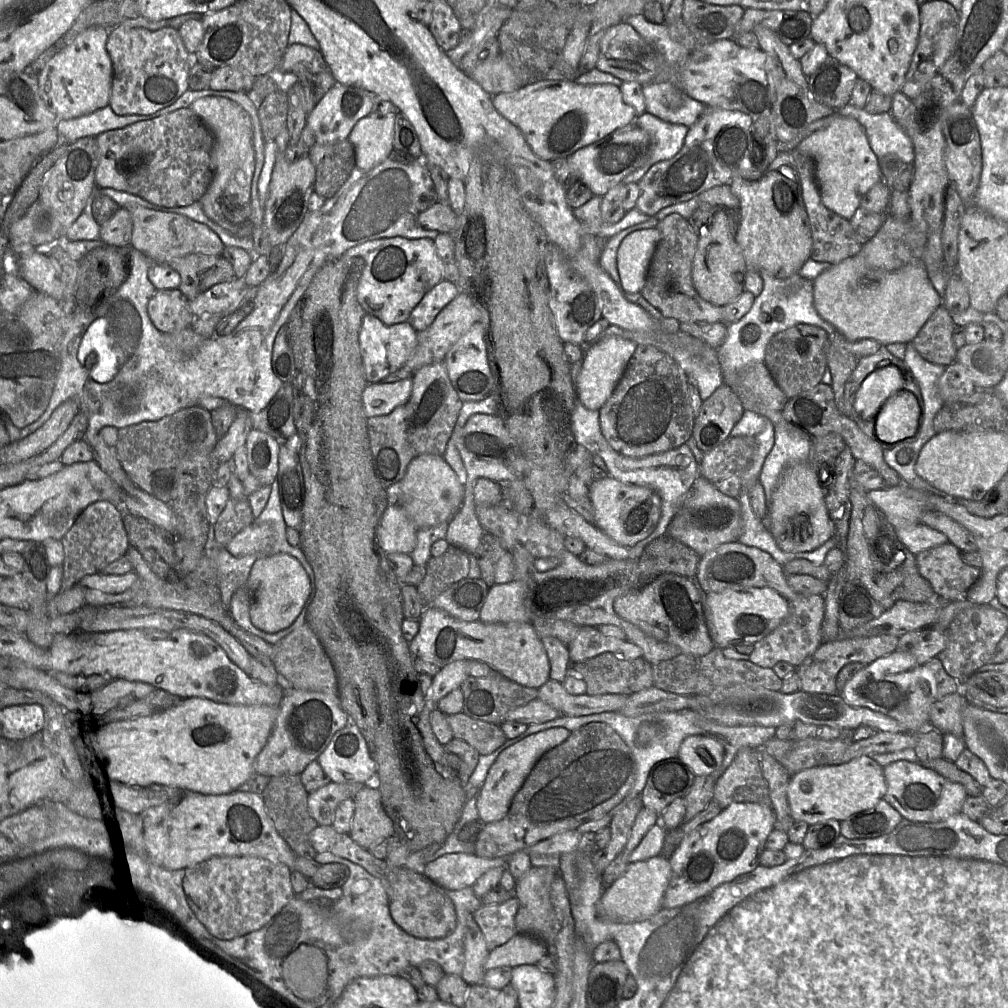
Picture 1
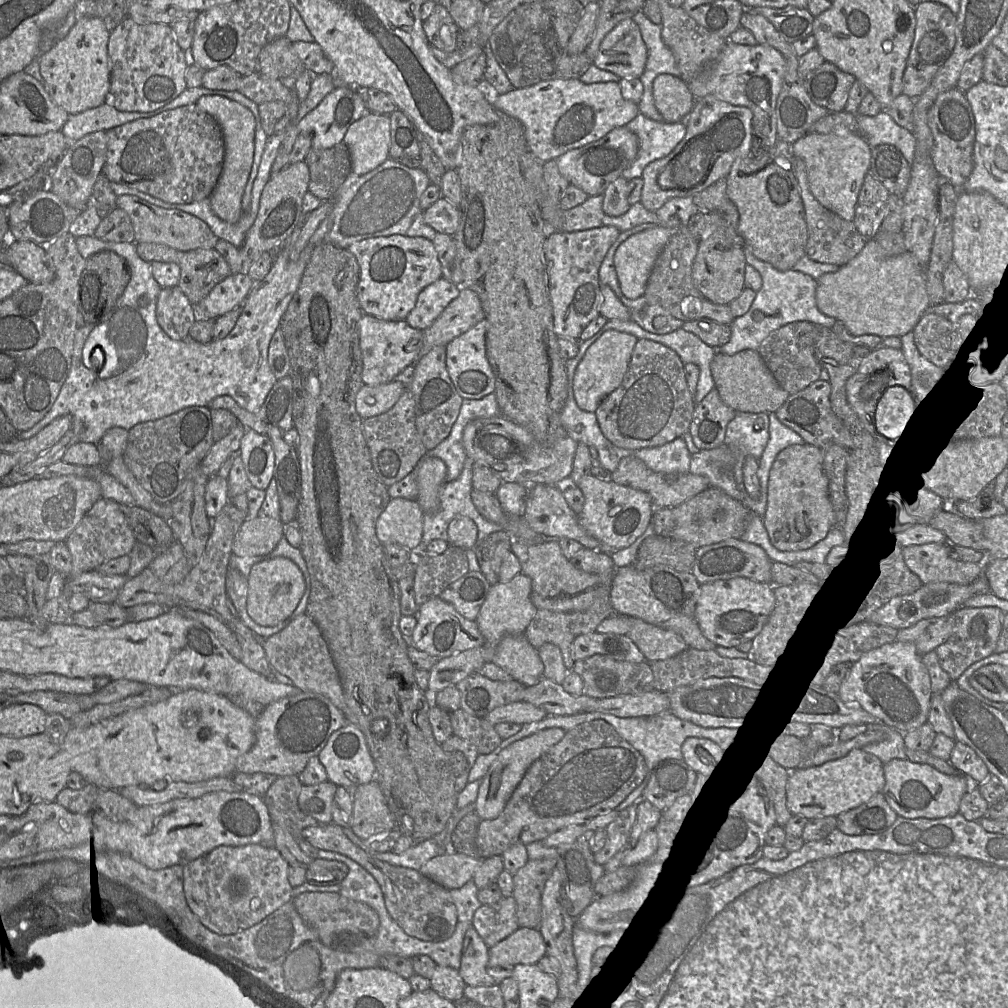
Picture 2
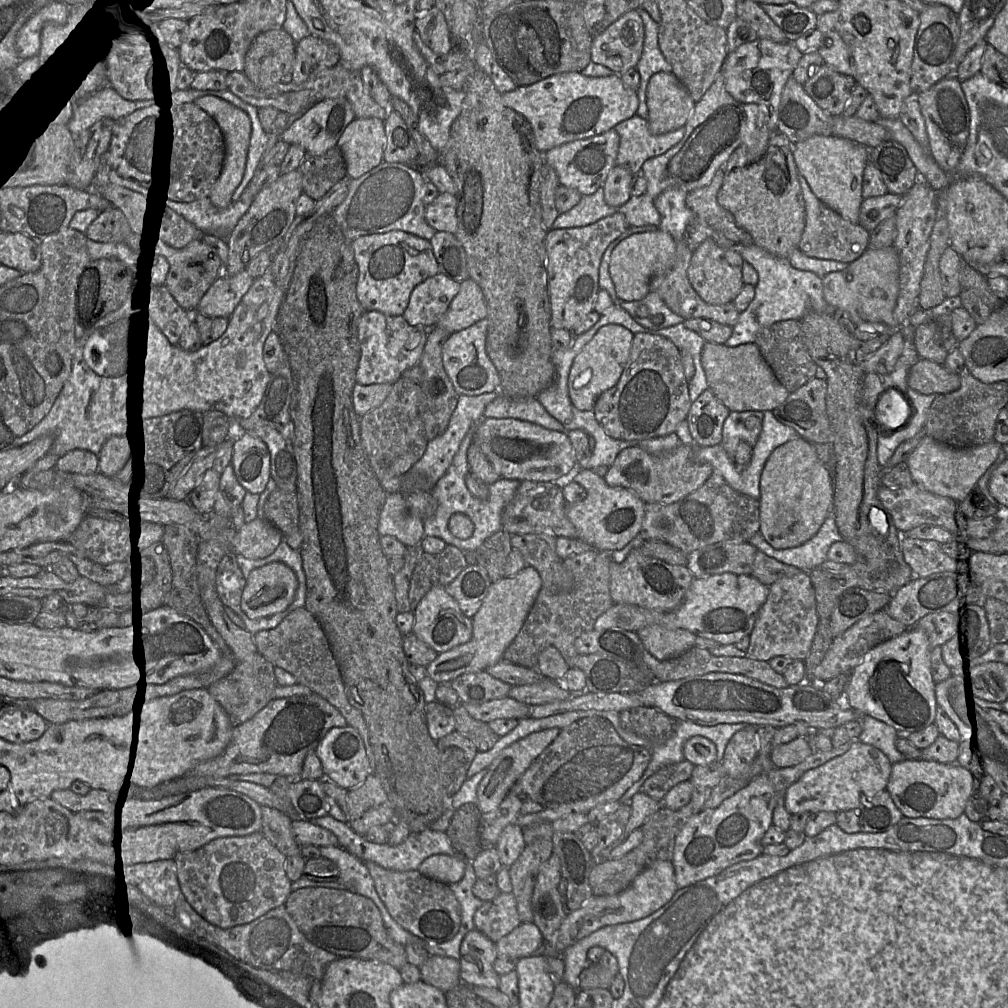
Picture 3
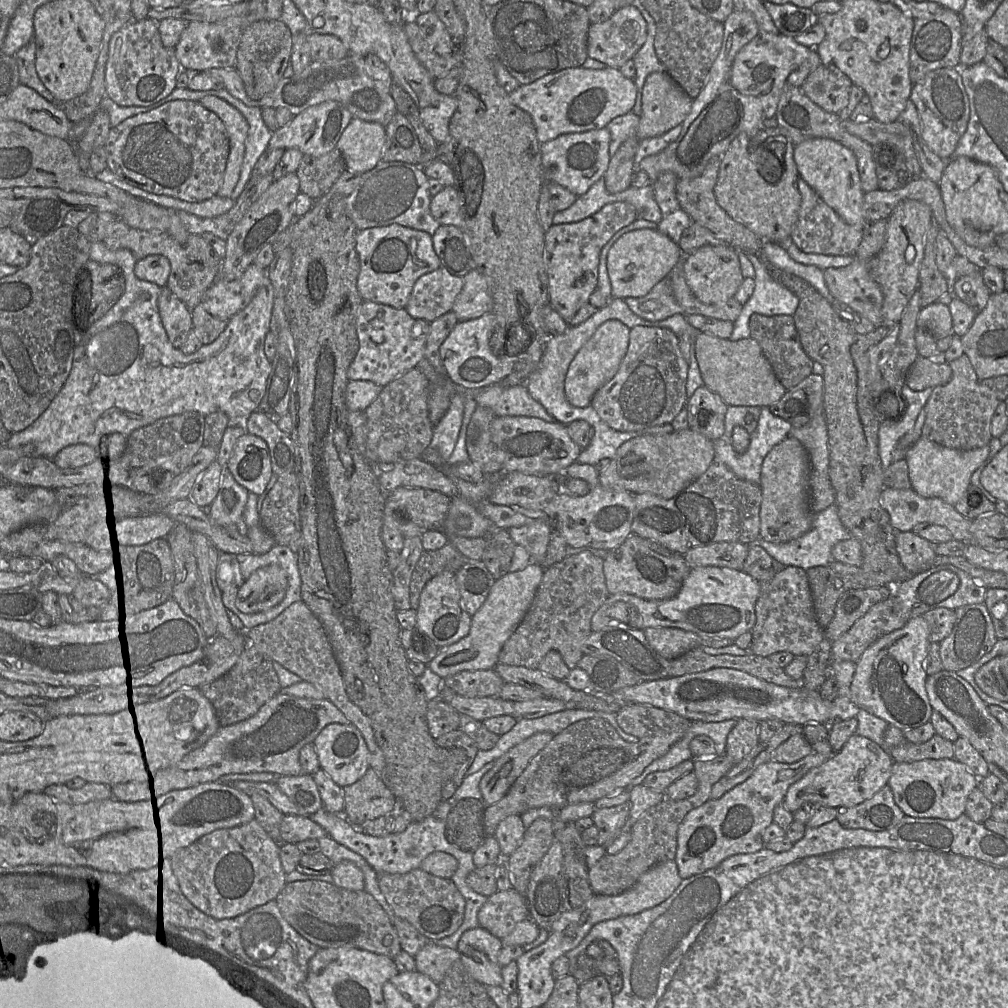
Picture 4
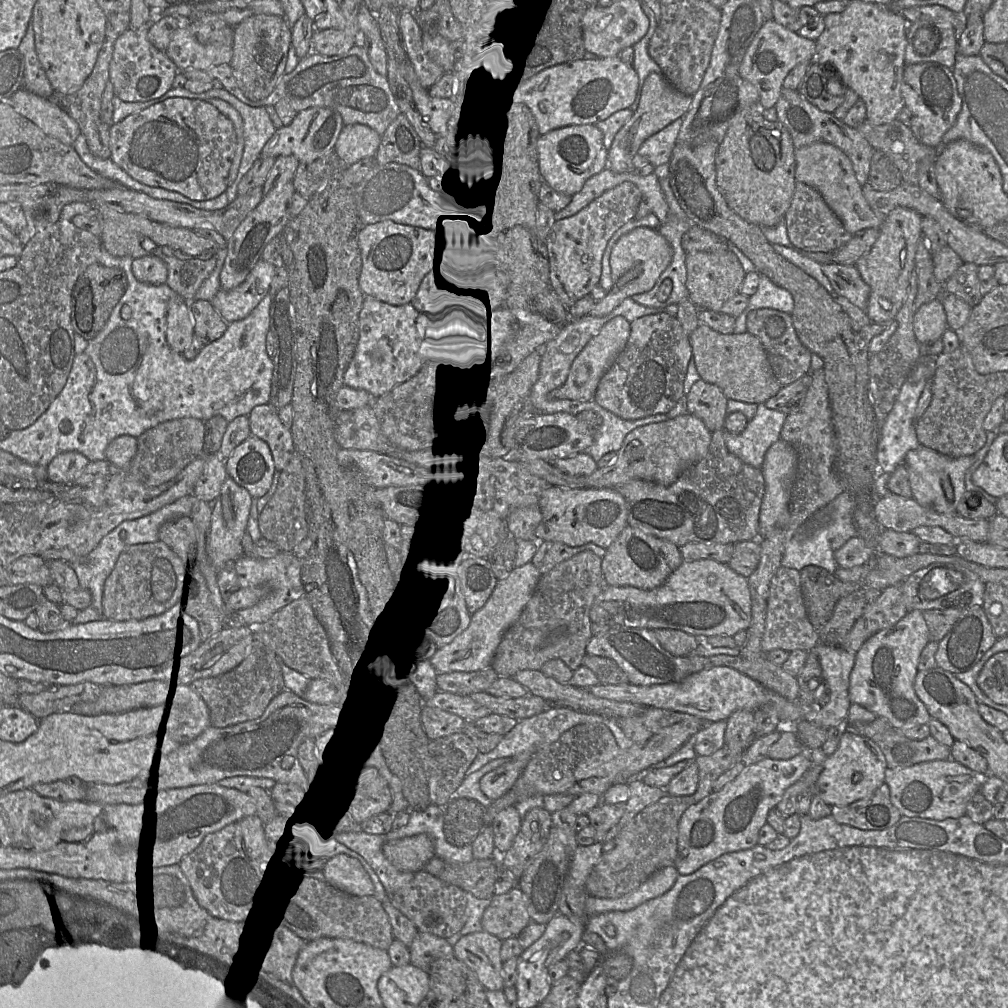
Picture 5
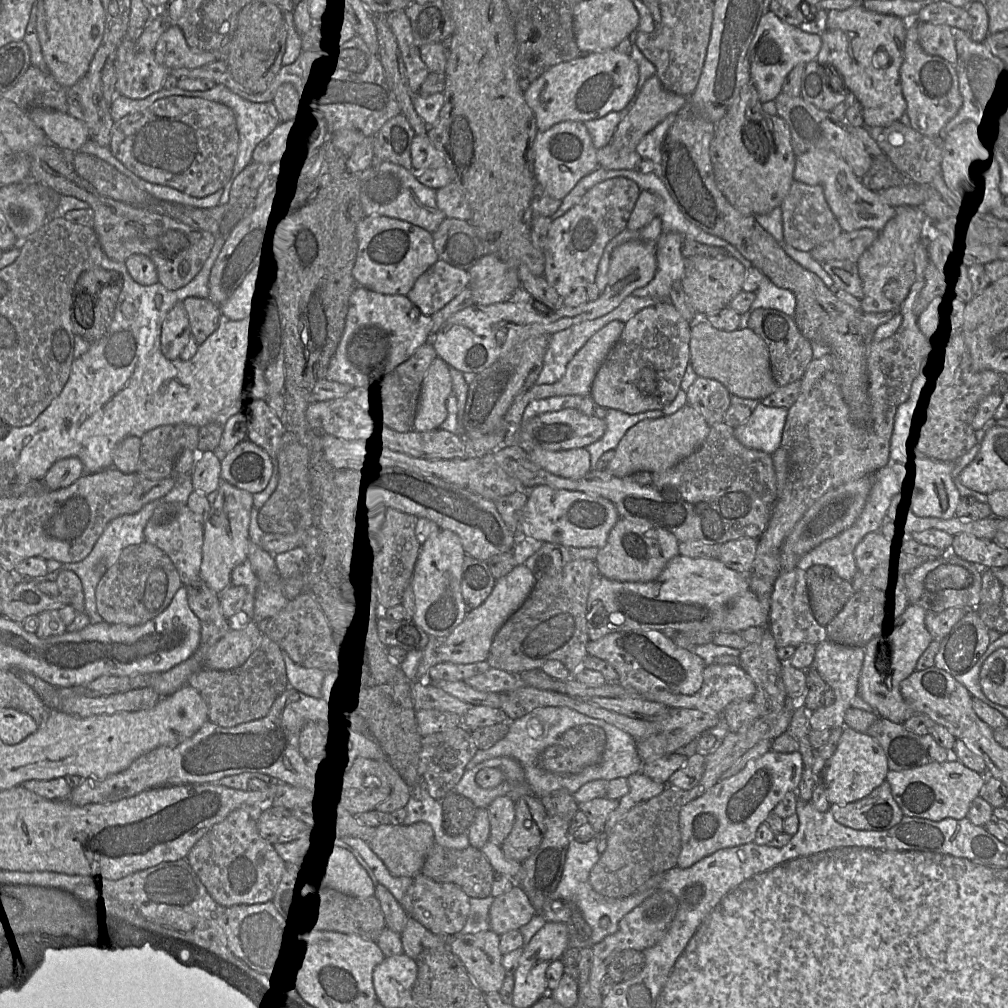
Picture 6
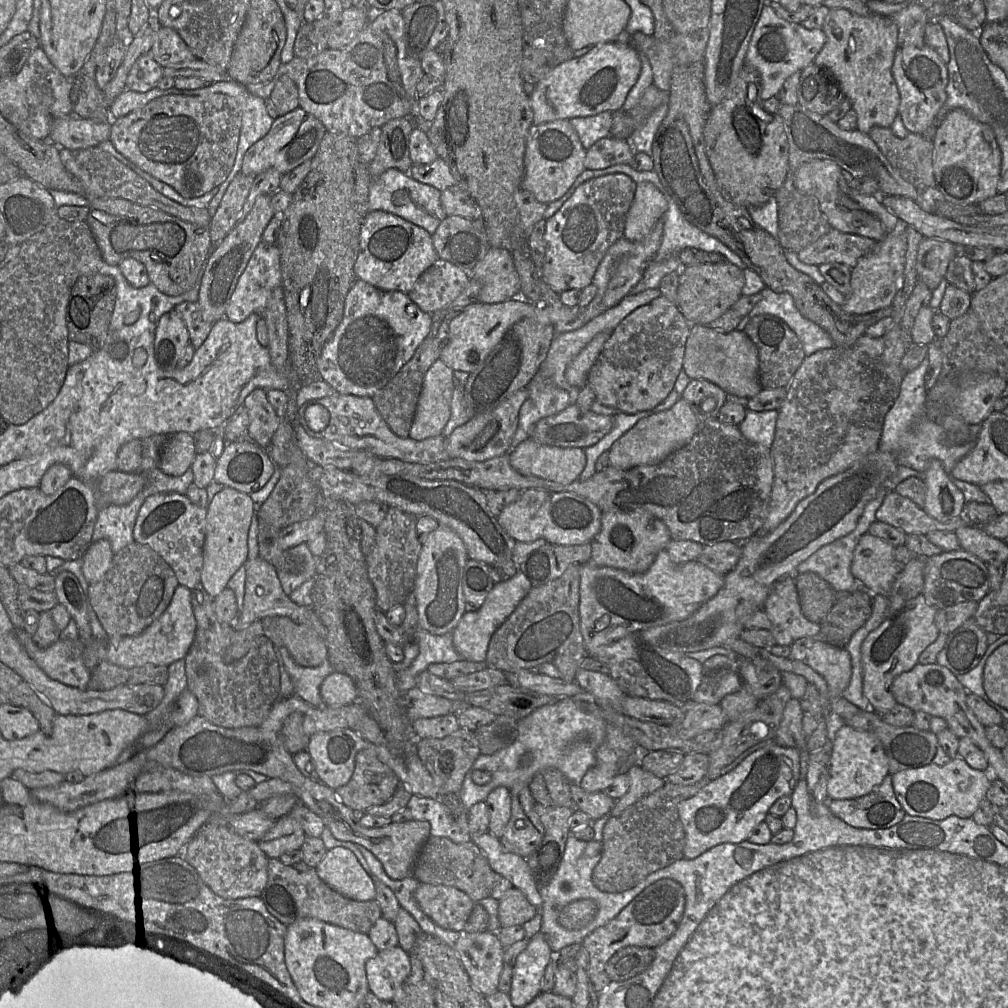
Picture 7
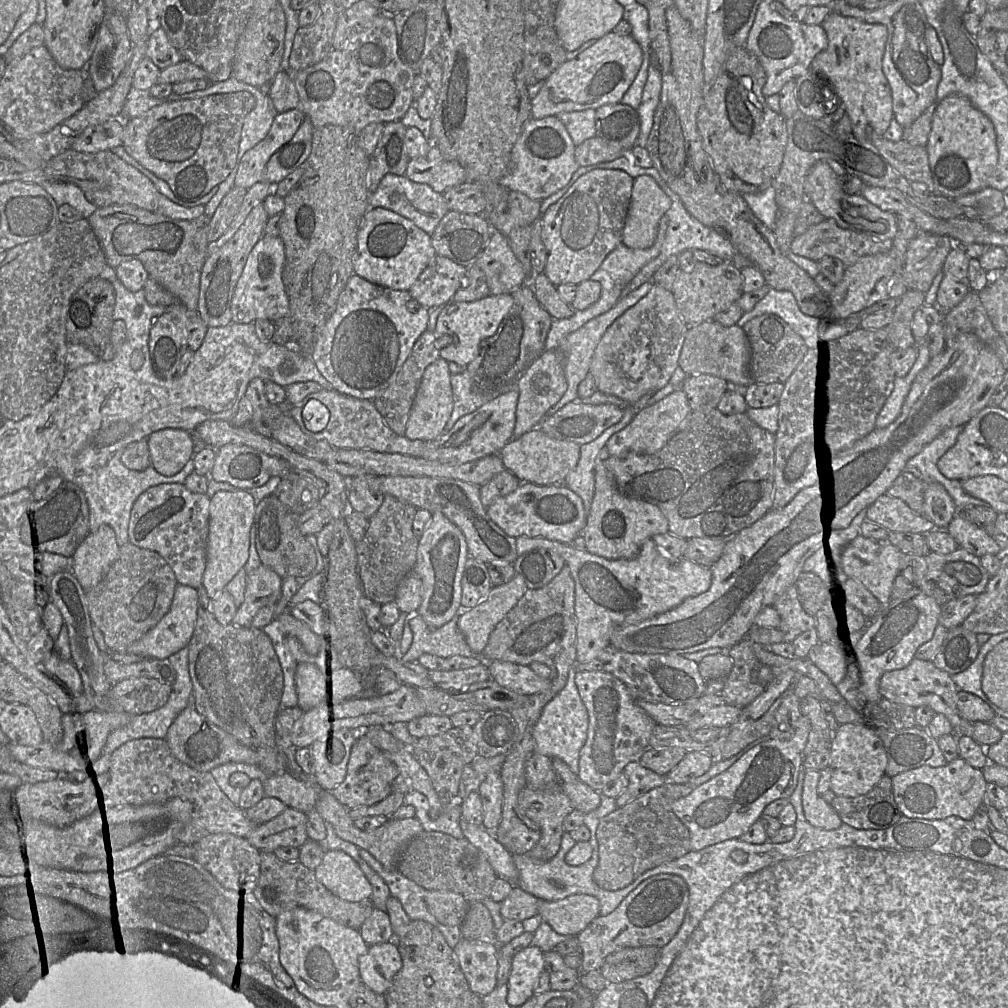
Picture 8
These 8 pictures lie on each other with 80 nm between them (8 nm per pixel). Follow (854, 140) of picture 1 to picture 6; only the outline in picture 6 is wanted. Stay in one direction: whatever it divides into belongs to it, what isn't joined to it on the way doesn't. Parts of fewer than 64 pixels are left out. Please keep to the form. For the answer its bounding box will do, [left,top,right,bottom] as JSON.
[793,150,895,233]

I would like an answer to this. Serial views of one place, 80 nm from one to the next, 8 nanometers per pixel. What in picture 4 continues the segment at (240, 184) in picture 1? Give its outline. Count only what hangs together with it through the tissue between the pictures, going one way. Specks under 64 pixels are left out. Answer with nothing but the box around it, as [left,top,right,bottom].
[199,96,248,197]

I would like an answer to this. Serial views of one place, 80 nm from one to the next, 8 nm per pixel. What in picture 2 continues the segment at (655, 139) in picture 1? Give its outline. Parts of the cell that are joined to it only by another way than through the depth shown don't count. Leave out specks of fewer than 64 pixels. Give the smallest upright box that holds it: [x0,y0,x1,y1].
[622,113,685,181]

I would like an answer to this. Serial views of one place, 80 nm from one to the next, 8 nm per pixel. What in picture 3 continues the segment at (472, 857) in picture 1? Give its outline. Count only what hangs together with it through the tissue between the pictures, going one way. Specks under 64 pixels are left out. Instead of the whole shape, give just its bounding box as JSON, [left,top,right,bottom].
[417,854,466,885]

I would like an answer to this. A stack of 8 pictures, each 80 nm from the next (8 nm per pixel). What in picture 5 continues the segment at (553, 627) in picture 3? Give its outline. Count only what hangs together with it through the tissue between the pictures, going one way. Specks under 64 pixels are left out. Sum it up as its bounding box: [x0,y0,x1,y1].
[491,551,607,677]

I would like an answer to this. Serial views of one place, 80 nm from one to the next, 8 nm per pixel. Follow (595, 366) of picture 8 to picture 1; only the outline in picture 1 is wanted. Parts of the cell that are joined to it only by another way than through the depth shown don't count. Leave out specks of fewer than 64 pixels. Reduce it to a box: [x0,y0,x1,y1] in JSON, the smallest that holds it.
[599,344,695,458]

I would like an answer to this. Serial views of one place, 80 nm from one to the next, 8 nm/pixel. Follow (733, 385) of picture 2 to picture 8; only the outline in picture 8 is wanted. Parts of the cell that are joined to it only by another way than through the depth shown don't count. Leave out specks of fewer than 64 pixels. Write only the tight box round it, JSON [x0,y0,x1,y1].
[678,321,752,386]

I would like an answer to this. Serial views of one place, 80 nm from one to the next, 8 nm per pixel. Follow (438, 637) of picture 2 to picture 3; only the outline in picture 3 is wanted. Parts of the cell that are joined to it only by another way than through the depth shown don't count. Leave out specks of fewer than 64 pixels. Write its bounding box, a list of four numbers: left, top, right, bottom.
[413,586,472,654]

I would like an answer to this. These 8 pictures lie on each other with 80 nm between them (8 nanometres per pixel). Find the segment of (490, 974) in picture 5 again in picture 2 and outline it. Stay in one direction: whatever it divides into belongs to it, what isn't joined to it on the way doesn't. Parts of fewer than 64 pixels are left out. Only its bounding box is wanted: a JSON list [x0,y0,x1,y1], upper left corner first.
[459,926,495,986]

